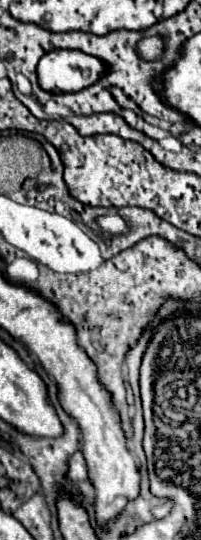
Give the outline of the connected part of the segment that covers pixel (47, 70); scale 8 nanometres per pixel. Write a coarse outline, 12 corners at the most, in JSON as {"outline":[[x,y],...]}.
{"outline":[[54,49],[38,67],[48,93],[94,85],[106,63],[78,49]]}

